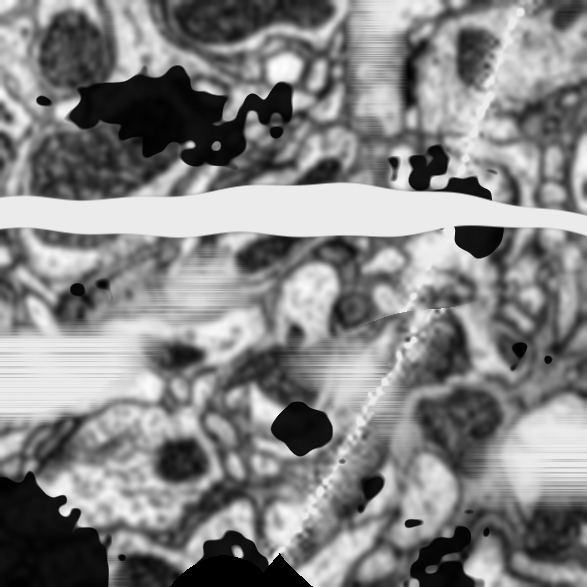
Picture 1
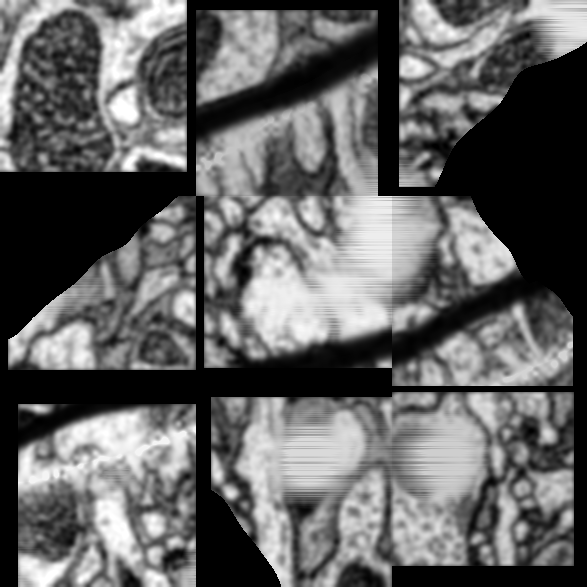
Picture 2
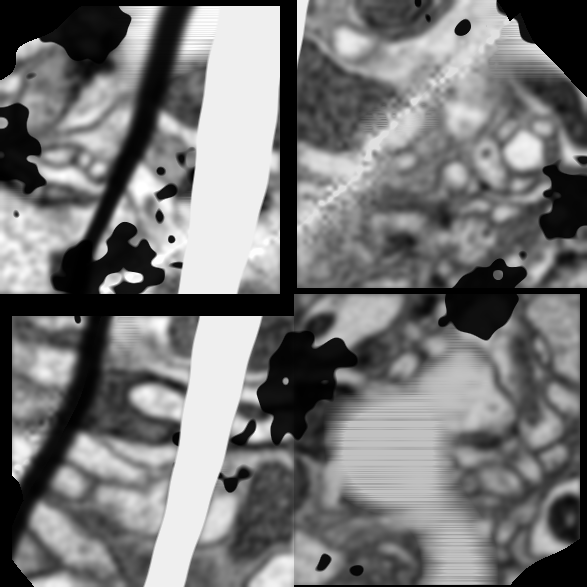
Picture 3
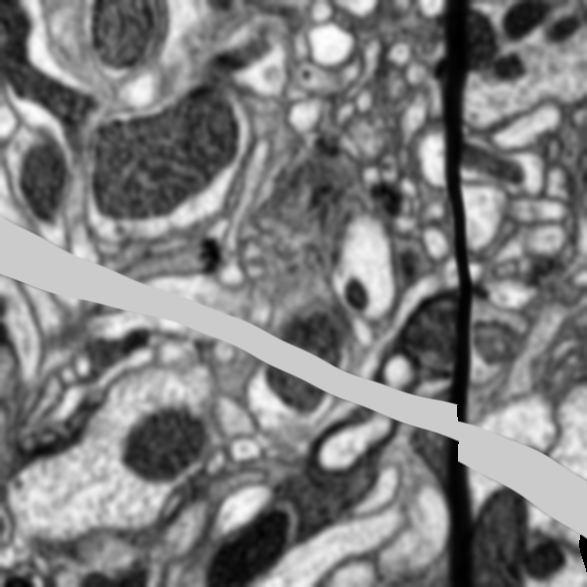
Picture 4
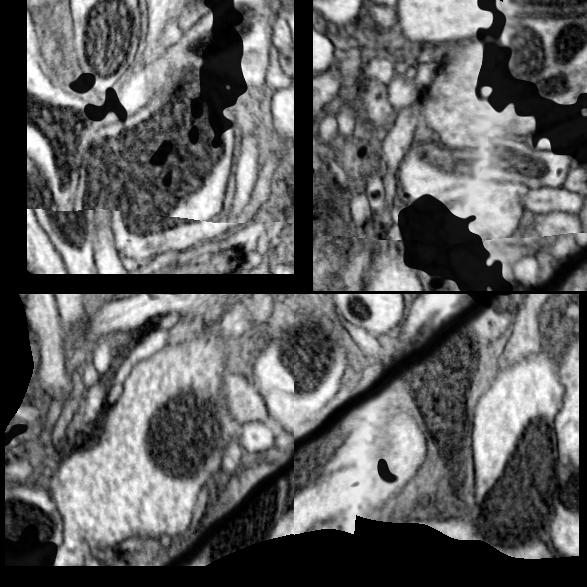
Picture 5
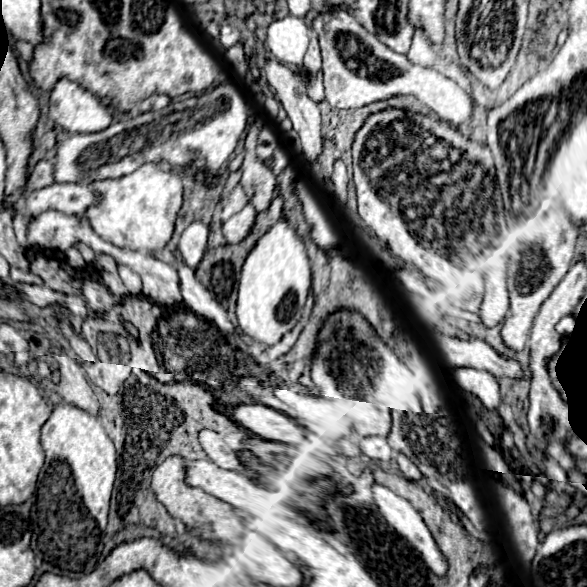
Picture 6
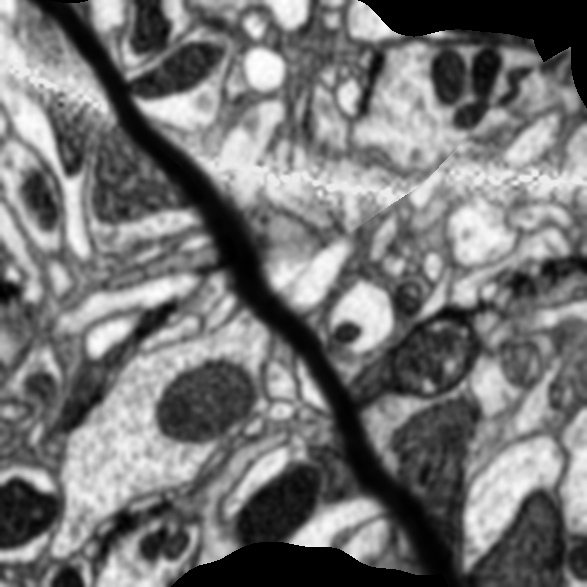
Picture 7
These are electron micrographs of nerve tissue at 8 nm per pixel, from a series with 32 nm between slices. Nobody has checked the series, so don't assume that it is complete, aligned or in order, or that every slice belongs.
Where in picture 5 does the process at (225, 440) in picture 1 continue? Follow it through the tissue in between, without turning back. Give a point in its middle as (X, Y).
(244, 402)

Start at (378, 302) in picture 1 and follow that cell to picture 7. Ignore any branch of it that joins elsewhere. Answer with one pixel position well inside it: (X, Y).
(432, 264)

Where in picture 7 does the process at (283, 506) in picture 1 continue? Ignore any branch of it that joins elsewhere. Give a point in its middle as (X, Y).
(268, 467)

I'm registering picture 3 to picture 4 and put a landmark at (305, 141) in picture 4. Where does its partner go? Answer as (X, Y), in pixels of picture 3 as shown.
(437, 193)

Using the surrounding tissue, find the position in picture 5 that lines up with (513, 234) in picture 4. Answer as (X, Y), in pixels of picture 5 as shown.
(531, 224)

